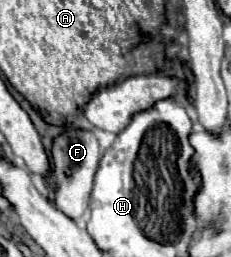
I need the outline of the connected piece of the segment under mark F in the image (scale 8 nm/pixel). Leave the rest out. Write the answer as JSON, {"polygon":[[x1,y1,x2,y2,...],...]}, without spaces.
{"polygon":[[65,129,53,139,51,145,51,177,55,181,55,207,71,219,83,217,87,209,87,199,93,187,93,175,101,157,101,147,91,129]]}

